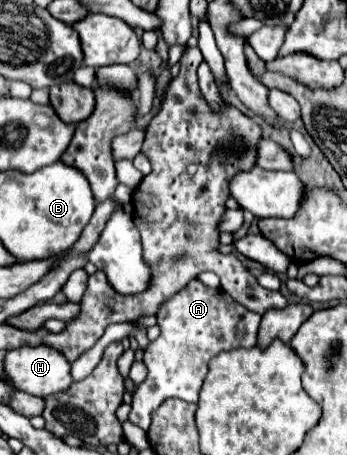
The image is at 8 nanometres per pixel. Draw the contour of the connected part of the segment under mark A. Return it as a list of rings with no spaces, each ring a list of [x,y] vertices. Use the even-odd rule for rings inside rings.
[[[192,279],[182,291],[178,291],[172,299],[164,303],[158,311],[158,325],[162,329],[160,337],[152,343],[148,343],[146,353],[144,353],[144,363],[148,367],[148,377],[144,383],[140,383],[138,391],[132,397],[132,411],[130,411],[130,421],[142,429],[150,427],[150,415],[152,411],[168,397],[178,397],[190,403],[198,403],[198,393],[202,389],[204,377],[208,373],[208,361],[216,357],[224,349],[236,349],[236,347],[254,347],[256,337],[258,337],[258,325],[260,325],[260,315],[246,309],[244,305],[236,303],[224,289],[210,289],[204,287],[198,279]]]

